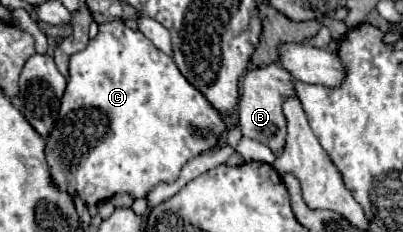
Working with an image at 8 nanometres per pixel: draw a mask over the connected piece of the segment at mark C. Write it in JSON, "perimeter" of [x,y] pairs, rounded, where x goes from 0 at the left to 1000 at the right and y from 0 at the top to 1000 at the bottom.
{"perimeter":[[[298,82],[293,91],[273,91],[273,99],[253,99],[248,108],[248,134],[233,168],[218,177],[218,194],[184,228],[174,246],[174,306],[169,306],[169,375],[154,409],[154,444],[149,444],[149,470],[144,470],[144,522],[139,539],[129,547],[129,565],[119,573],[114,591],[114,694],[119,694],[119,720],[124,720],[124,772],[139,806],[149,806],[154,823],[164,823],[174,849],[199,849],[218,892],[223,884],[243,884],[248,866],[263,866],[273,858],[278,841],[288,832],[318,832],[328,858],[342,858],[342,849],[362,849],[367,823],[397,789],[397,780],[412,780],[412,789],[427,789],[442,772],[447,754],[447,728],[471,694],[481,685],[486,668],[536,634],[546,582],[556,573],[561,539],[556,539],[556,513],[551,496],[511,435],[511,418],[501,418],[501,401],[491,401],[491,384],[481,384],[462,332],[452,332],[452,315],[442,306],[432,254],[412,228],[402,228],[397,211],[382,203],[382,185],[372,168],[362,168],[347,134],[328,134],[323,116],[313,116]]]}

